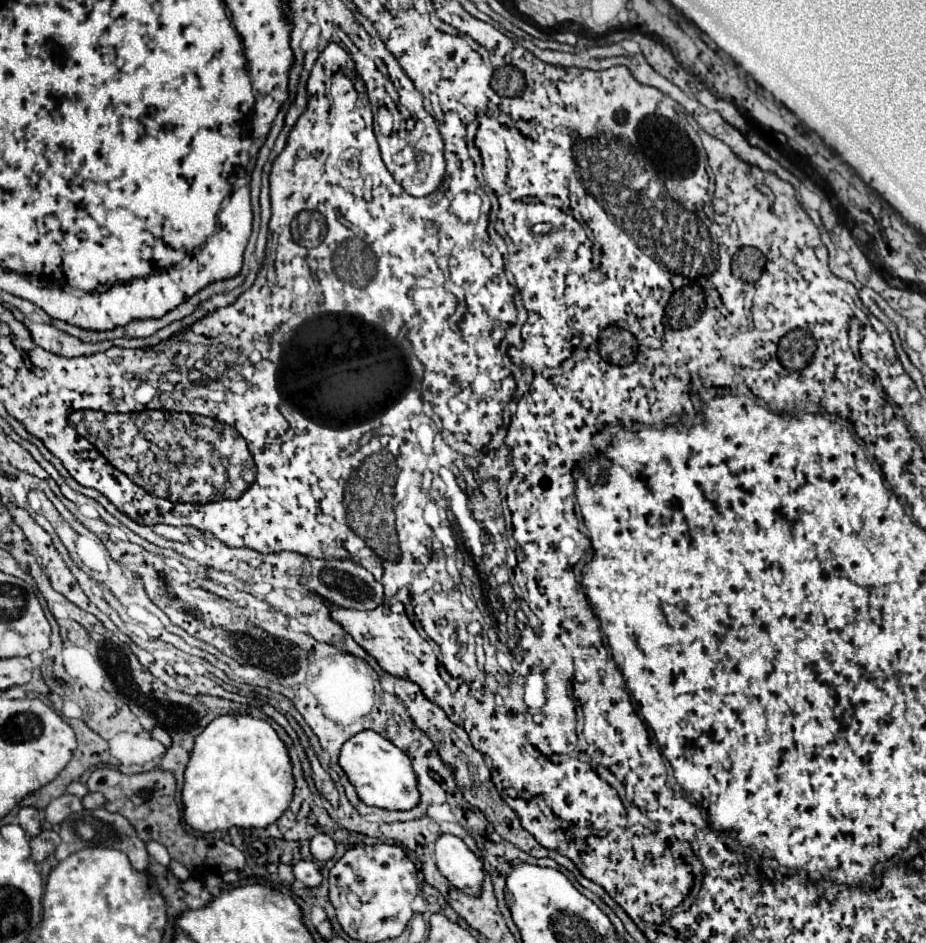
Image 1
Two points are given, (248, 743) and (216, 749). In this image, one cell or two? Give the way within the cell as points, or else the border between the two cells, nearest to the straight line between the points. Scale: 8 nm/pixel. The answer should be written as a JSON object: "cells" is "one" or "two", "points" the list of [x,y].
{"cells":"one","points":[[231,753]]}

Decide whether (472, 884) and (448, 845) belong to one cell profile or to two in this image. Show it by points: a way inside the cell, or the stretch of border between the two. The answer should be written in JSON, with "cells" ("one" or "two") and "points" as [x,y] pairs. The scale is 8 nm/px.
{"cells":"one","points":[[459,865]]}

